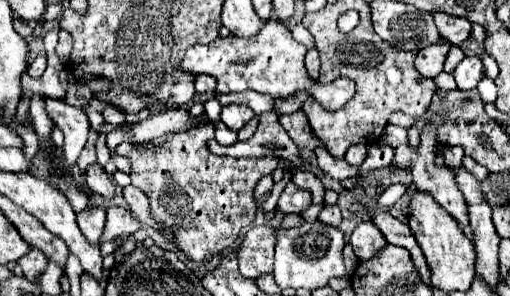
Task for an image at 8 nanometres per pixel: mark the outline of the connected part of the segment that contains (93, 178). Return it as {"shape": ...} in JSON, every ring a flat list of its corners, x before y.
{"shape":[[95,162,87,168,85,180,87,180,87,186,91,188,93,194,99,194,103,198,113,198,115,196,115,184,99,162]]}

